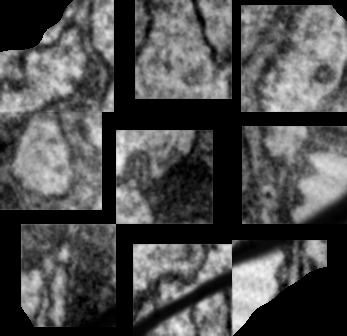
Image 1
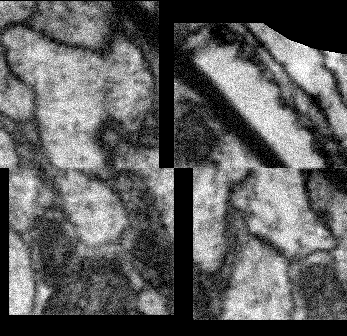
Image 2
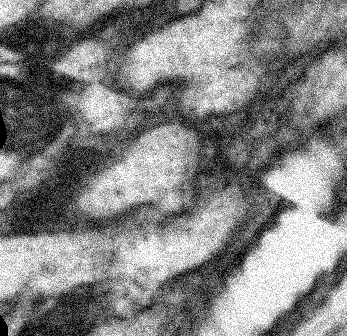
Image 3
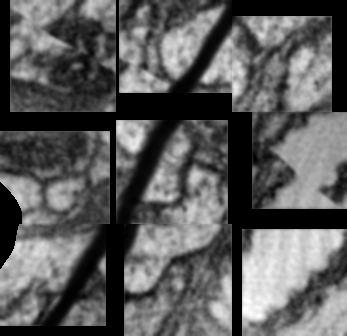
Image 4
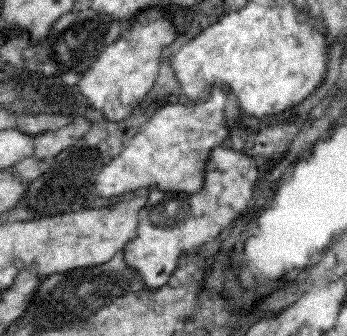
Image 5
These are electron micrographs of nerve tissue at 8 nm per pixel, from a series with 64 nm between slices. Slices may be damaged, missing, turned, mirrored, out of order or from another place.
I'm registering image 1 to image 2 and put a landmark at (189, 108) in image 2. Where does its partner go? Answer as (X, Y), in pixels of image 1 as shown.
(204, 159)

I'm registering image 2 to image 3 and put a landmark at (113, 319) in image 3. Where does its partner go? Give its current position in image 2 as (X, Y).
(329, 241)

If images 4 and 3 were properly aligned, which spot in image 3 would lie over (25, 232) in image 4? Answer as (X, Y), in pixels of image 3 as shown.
(10, 228)

